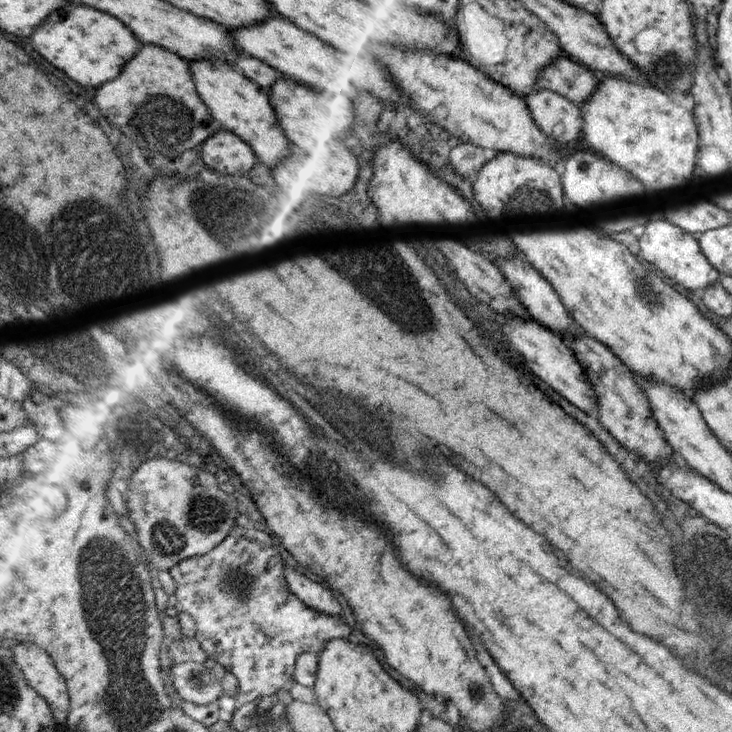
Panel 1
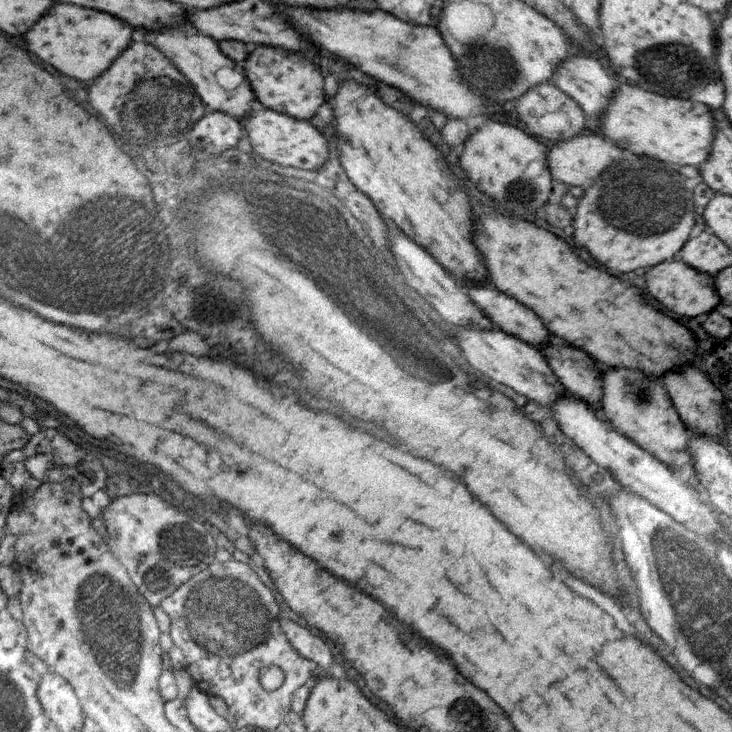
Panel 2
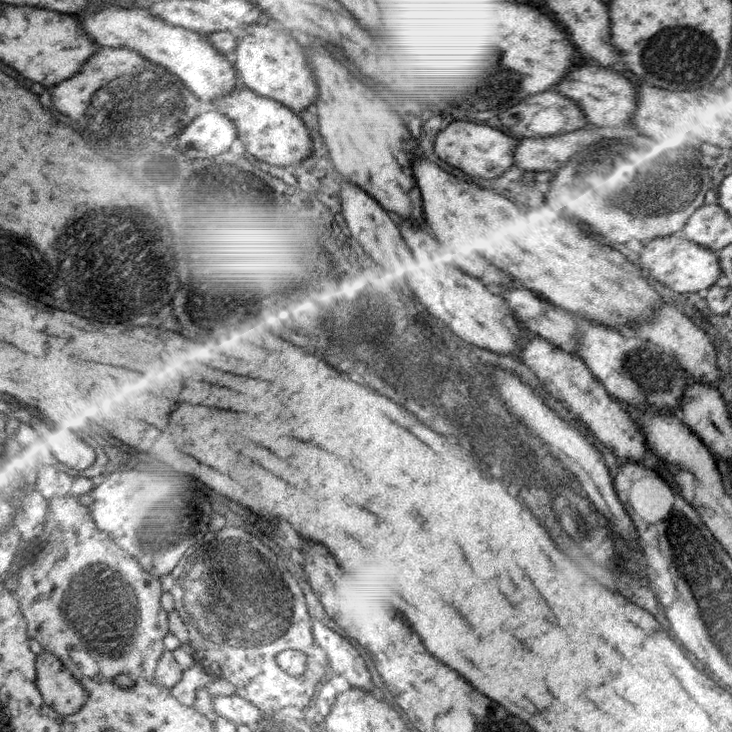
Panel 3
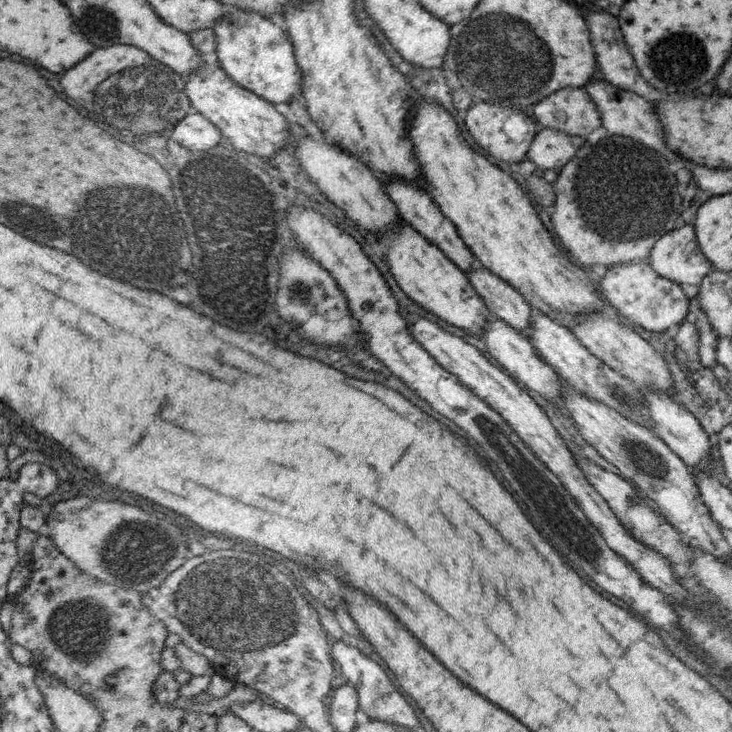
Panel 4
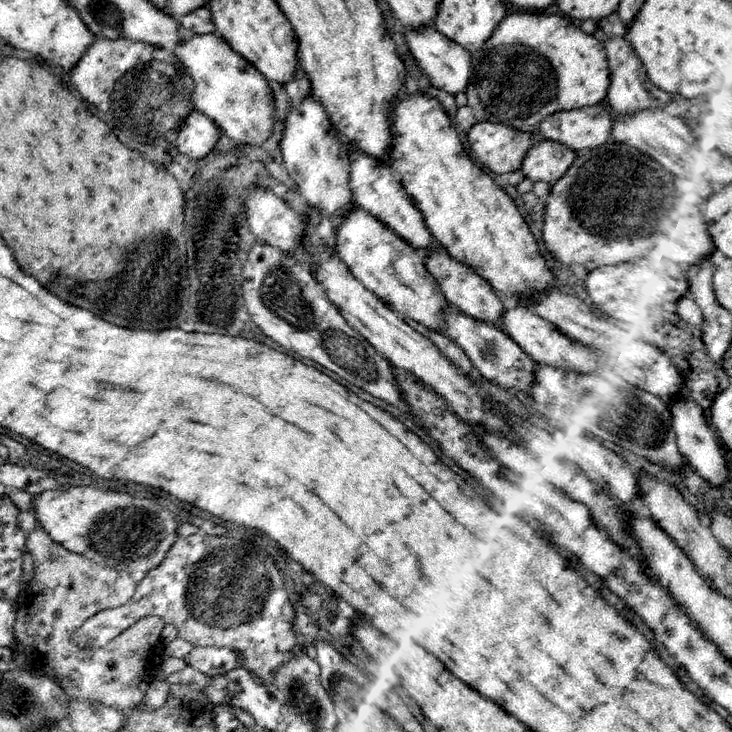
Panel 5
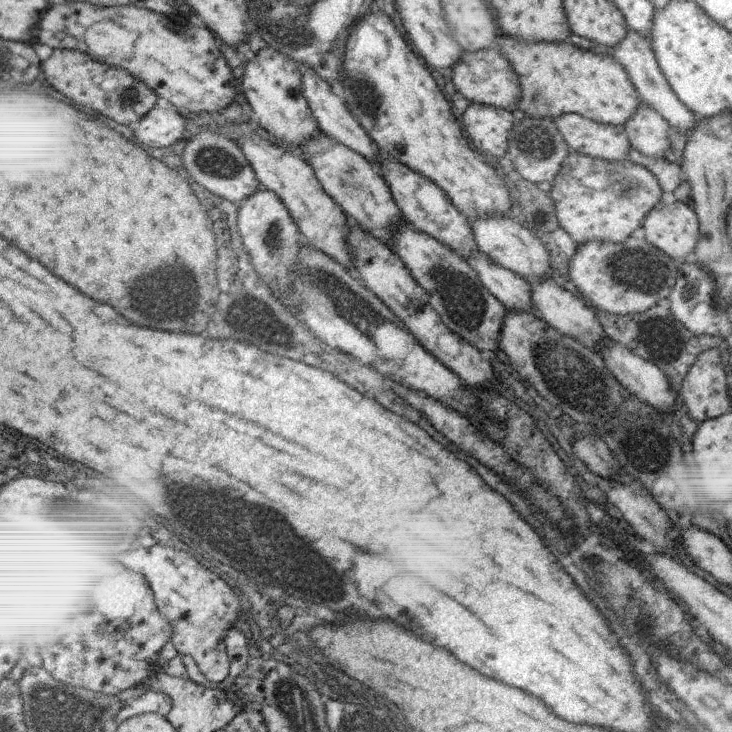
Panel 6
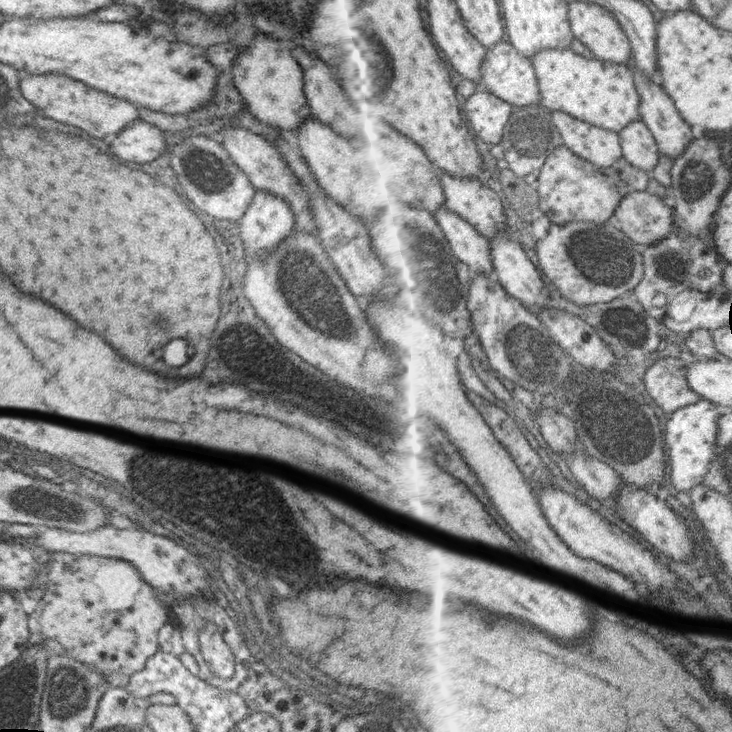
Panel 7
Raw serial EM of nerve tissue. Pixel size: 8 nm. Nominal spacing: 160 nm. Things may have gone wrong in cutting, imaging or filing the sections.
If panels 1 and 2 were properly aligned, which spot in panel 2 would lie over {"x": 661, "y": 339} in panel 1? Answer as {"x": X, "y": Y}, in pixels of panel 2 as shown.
{"x": 663, "y": 362}

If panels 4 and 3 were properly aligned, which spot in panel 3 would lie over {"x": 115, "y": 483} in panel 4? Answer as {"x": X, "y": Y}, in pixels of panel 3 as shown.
{"x": 137, "y": 456}

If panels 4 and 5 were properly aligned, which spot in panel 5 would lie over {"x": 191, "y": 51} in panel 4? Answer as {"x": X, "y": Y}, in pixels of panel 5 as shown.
{"x": 205, "y": 38}

